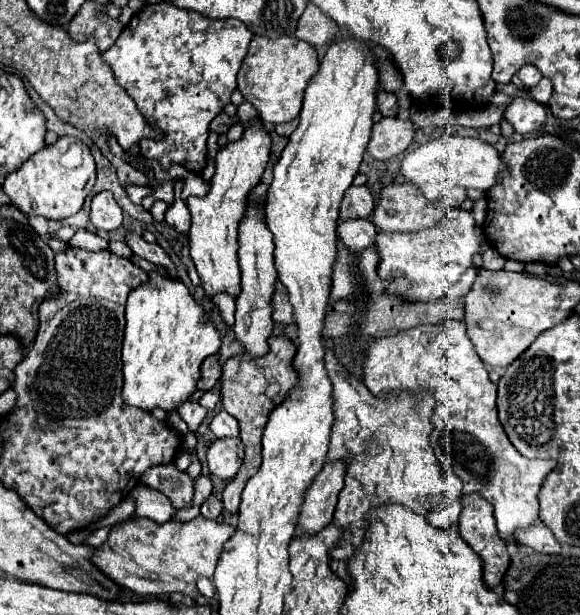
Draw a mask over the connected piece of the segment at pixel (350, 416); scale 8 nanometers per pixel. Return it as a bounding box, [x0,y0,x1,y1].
[326,351,462,561]

